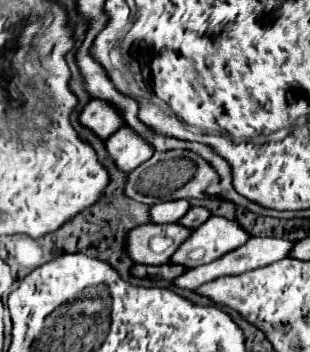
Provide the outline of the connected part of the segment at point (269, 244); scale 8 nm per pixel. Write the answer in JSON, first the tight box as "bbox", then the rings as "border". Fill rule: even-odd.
{"bbox":[173,237,293,289],"border":[[[251,237],[245,245],[241,245],[235,251],[229,251],[227,255],[185,271],[181,277],[177,277],[173,283],[183,289],[199,289],[203,283],[213,281],[223,275],[239,275],[251,269],[259,269],[265,265],[271,265],[273,261],[285,259],[291,249],[293,241],[279,239],[279,237]]]}

